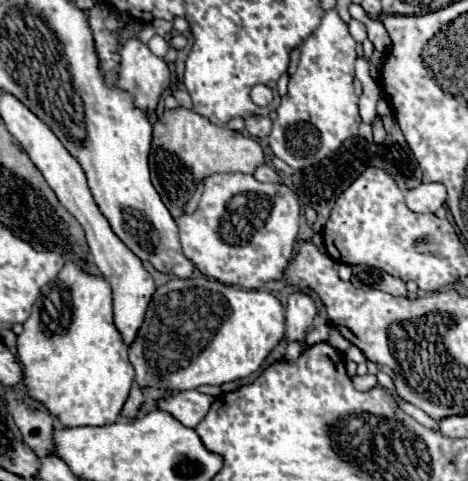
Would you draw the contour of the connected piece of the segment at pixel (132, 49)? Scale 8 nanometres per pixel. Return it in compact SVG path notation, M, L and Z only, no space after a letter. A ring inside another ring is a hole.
M129 39L125 41L125 45L121 47L121 63L119 63L119 77L113 83L115 89L123 89L133 97L135 107L139 107L141 111L155 111L157 103L161 99L161 95L165 93L165 89L171 87L171 71L165 63L165 59L155 57L149 47L137 39Z

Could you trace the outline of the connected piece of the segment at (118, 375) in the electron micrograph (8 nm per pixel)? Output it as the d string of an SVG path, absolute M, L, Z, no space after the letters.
M67 263L59 275L47 283L43 289L41 289L41 295L39 299L33 303L33 311L29 315L29 319L23 323L23 333L17 337L17 357L19 357L19 363L23 367L23 385L27 387L27 393L33 401L41 403L51 415L55 415L63 427L103 427L103 425L111 425L115 423L119 417L121 417L121 411L123 411L123 405L125 405L125 399L129 397L129 389L133 385L133 379L135 379L135 373L133 373L133 365L129 363L127 359L127 347L125 343L121 341L121 335L119 331L115 329L113 325L113 305L111 305L111 287L109 283L103 279L103 277L93 277L93 275L87 275L83 273L75 263Z

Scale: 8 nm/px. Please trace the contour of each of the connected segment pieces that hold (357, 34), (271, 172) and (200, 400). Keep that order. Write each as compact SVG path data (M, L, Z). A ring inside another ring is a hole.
M351 19L348 23L348 29L356 42L363 43L367 39L367 30L362 22Z
M269 165L259 167L253 177L255 177L257 181L265 181L265 183L283 183L283 177L281 177L273 167L269 167Z
M181 391L173 399L163 401L161 409L171 411L173 417L177 417L185 427L197 427L199 421L207 415L211 403L215 397L199 393L199 391ZM173 405L173 407L171 407Z

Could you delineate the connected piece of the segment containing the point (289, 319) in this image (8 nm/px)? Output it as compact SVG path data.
M303 291L291 293L289 303L285 307L285 341L303 343L307 337L307 329L313 323L315 313L317 313L315 303L307 293L303 293Z

